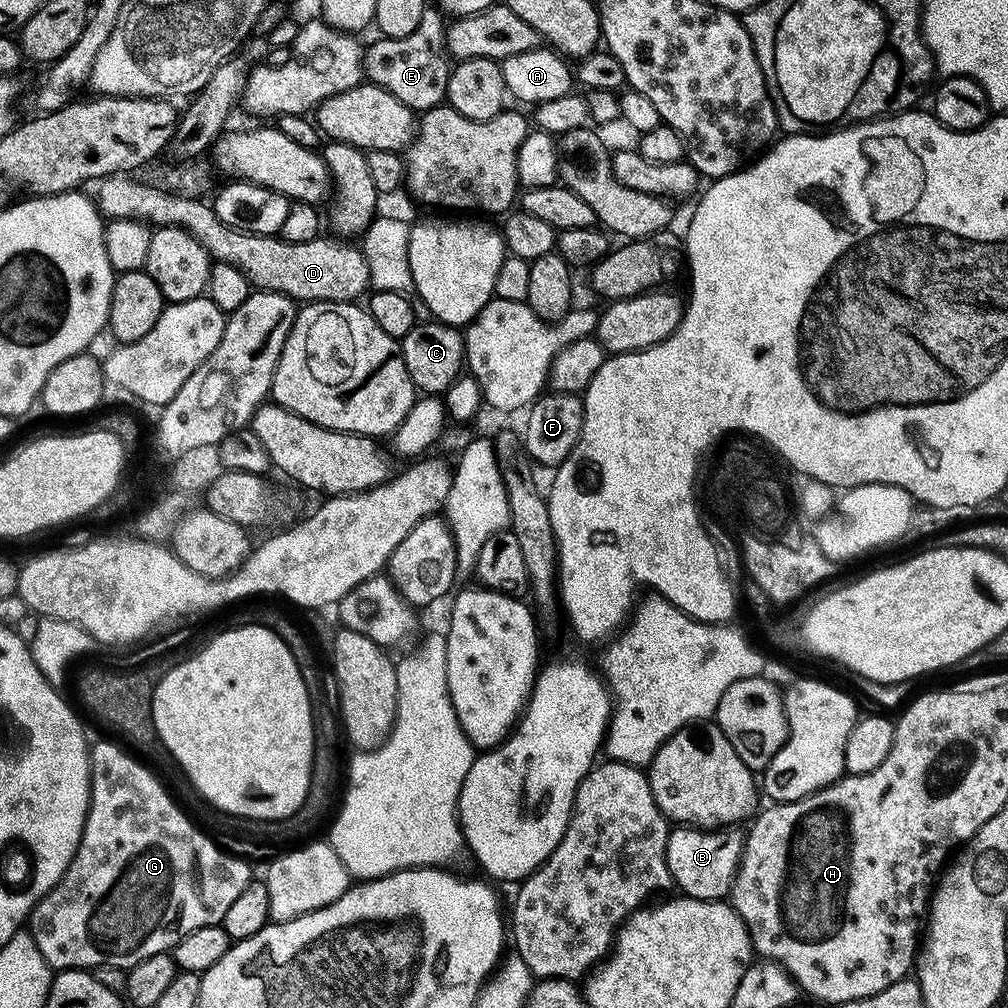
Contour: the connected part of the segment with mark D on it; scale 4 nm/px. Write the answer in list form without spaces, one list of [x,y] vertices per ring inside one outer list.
[[[117,174],[105,176],[103,180],[95,185],[94,203],[100,209],[101,217],[108,220],[142,220],[156,228],[178,227],[189,232],[205,248],[213,261],[234,266],[244,275],[253,289],[262,292],[277,292],[286,294],[291,300],[297,302],[315,302],[325,300],[326,302],[338,302],[347,304],[359,301],[369,291],[368,267],[363,251],[356,248],[355,243],[341,242],[339,239],[324,240],[317,238],[310,242],[290,242],[275,236],[259,236],[253,232],[243,232],[237,228],[226,226],[222,218],[212,209],[211,203],[195,200],[192,194],[179,194],[165,187],[154,188],[150,184],[143,184],[140,180],[132,180],[131,175]]]

